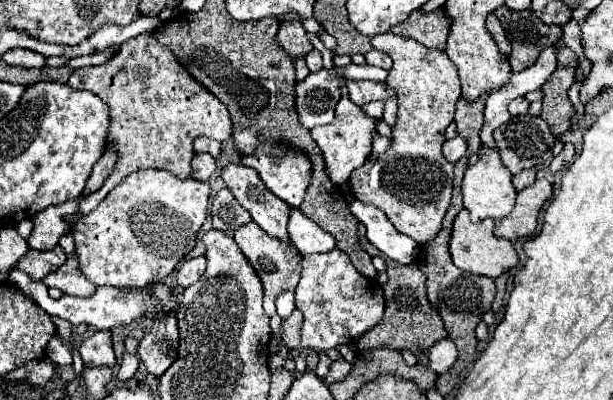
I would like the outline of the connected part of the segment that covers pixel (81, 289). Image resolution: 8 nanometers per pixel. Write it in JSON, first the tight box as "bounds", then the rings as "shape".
{"bounds":[42,256,96,298],"shape":[[[70,256],[58,270],[48,274],[42,282],[48,288],[58,288],[64,294],[80,298],[90,298],[96,292],[96,286],[92,286],[92,282],[88,282],[84,274],[80,274],[80,268],[76,266],[76,256]]]}

